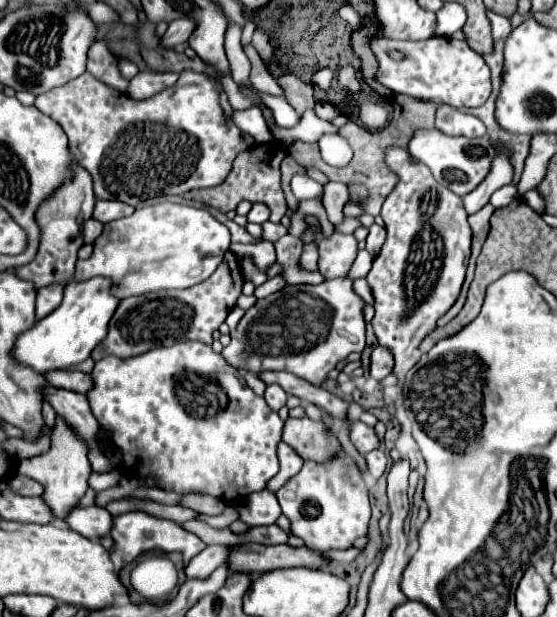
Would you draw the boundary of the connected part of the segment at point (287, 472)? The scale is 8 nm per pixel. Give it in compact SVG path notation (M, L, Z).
M281 442L277 448L277 454L279 454L281 468L279 468L277 476L267 482L267 490L271 490L271 492L277 492L289 478L293 478L303 468L303 458L299 458L299 454L293 448L289 448L289 444Z

